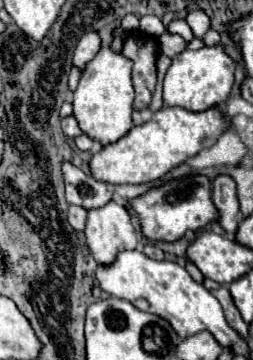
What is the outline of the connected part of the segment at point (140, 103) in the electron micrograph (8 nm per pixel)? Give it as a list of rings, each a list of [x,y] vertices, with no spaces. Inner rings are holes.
[[[138,35],[130,37],[122,53],[134,61],[132,67],[132,79],[134,79],[134,89],[136,89],[136,99],[134,99],[134,109],[142,111],[148,107],[152,99],[152,91],[156,87],[156,55],[158,55],[158,43],[150,35]]]

